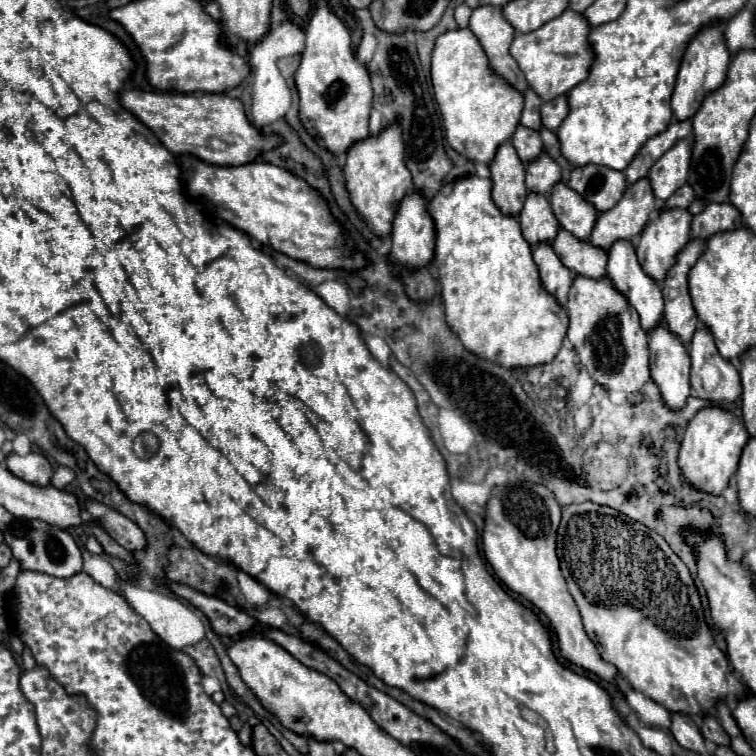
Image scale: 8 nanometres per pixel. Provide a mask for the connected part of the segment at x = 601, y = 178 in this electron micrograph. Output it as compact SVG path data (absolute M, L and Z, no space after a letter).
M589 164L587 168L575 168L571 172L569 188L593 204L597 212L607 212L621 200L627 182L623 180L623 172Z

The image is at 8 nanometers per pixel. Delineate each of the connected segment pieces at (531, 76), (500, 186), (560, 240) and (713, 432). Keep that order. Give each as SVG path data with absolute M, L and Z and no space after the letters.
M565 10L559 18L553 18L545 26L529 34L517 34L513 38L509 54L519 64L519 70L525 74L529 88L543 100L549 102L561 94L567 94L579 82L583 82L589 74L589 66L593 62L591 46L587 44L589 24L583 14Z
M511 142L503 144L495 160L491 162L491 182L493 182L493 202L507 216L519 216L523 202L527 198L525 188L525 166L519 160Z
M559 230L553 250L573 274L601 280L605 278L605 266L607 266L607 254L601 248L595 248L591 242L579 244L575 236L567 236L567 232Z
M715 406L703 408L703 412L699 412L689 422L683 434L681 450L679 450L679 470L681 470L685 486L695 492L721 496L731 476L737 472L741 450L745 448L747 440L749 440L749 434L745 426L739 424L729 412Z

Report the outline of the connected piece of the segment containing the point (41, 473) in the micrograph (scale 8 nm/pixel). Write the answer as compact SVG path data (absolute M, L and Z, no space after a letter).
M11 452L5 458L5 466L17 478L31 482L31 484L39 484L39 486L47 486L51 480L51 474L53 474L53 468L49 466L47 458L39 452L29 452L25 456Z

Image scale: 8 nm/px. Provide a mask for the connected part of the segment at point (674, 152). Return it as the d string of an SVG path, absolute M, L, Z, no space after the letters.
M679 140L651 166L651 190L655 198L667 200L687 182L691 160L691 140Z

